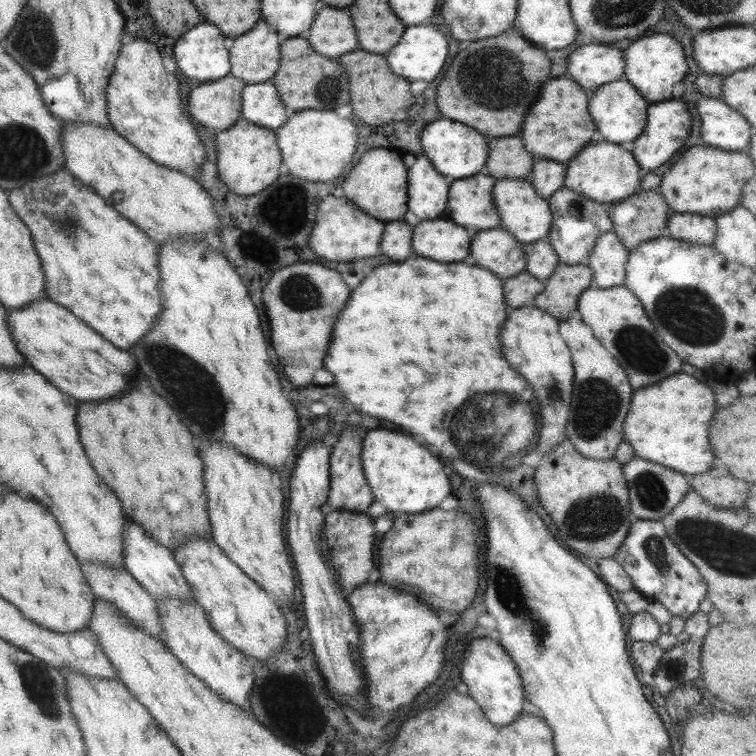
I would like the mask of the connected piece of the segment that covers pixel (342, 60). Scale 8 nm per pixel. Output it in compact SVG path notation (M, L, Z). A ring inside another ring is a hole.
M355 50L349 54L343 54L337 58L337 62L343 66L347 78L349 78L349 106L351 114L359 118L361 122L367 122L367 126L383 126L393 120L397 120L395 112L399 108L407 108L413 102L413 96L409 94L409 84L403 78L397 78L389 72L387 62L379 54L367 54L363 50Z

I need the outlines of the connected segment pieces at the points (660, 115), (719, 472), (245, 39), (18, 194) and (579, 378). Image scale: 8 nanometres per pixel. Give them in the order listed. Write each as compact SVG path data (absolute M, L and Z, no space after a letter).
M667 100L667 102L650 102L646 108L646 121L641 134L637 135L635 141L628 145L629 152L637 161L640 177L645 172L659 168L667 158L673 156L673 152L683 144L691 126L691 116L679 100Z
M713 468L689 479L690 488L715 508L736 509L746 503L747 484L743 480L733 478L725 468Z
M257 21L241 36L228 41L229 74L244 84L271 80L279 64L277 33L265 21Z
M55 172L55 174L46 175L43 178L31 180L25 186L11 190L7 194L7 199L11 209L15 211L15 214L21 219L21 222L24 222L31 233L31 240L39 257L41 271L43 271L46 298L66 308L75 318L85 322L91 330L101 334L101 338L105 338L107 342L111 342L119 350L129 350L149 330L161 310L159 273L156 263L158 244L151 240L140 228L137 228L132 222L113 210L111 204L103 200L92 188L85 186L80 180L77 180L72 174L67 174L67 172Z
M573 317L558 321L558 333L570 350L573 362L573 396L569 404L569 418L565 425L567 440L582 457L607 460L622 441L622 425L629 408L631 386L617 362L601 348L600 342L591 334L589 326Z

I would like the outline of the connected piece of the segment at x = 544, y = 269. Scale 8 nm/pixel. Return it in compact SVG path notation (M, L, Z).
M546 236L532 243L520 243L520 247L525 257L524 270L531 276L544 281L553 274L558 258L550 249Z

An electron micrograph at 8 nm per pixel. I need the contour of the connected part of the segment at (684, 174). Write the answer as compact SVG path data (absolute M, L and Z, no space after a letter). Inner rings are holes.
M693 146L663 174L659 182L659 194L664 198L665 204L671 208L670 213L699 214L716 219L739 205L741 186L751 176L754 178L755 174L753 174L753 164L749 156L739 152L723 152L709 146Z

